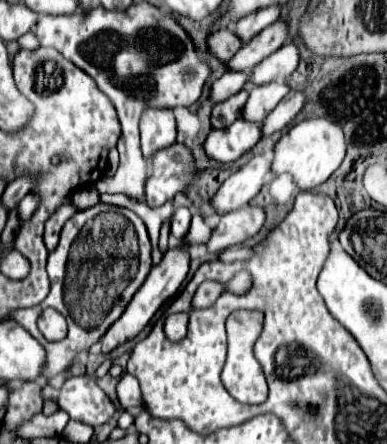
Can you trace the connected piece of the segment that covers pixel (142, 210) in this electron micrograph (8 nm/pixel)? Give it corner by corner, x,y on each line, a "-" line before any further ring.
106,193
100,195
100,202
124,207
140,215
147,227
153,250
158,250
161,226
166,220
171,218
174,212
173,200
169,200
163,206
153,209
147,205
145,195
143,195
142,201
137,201
123,194

